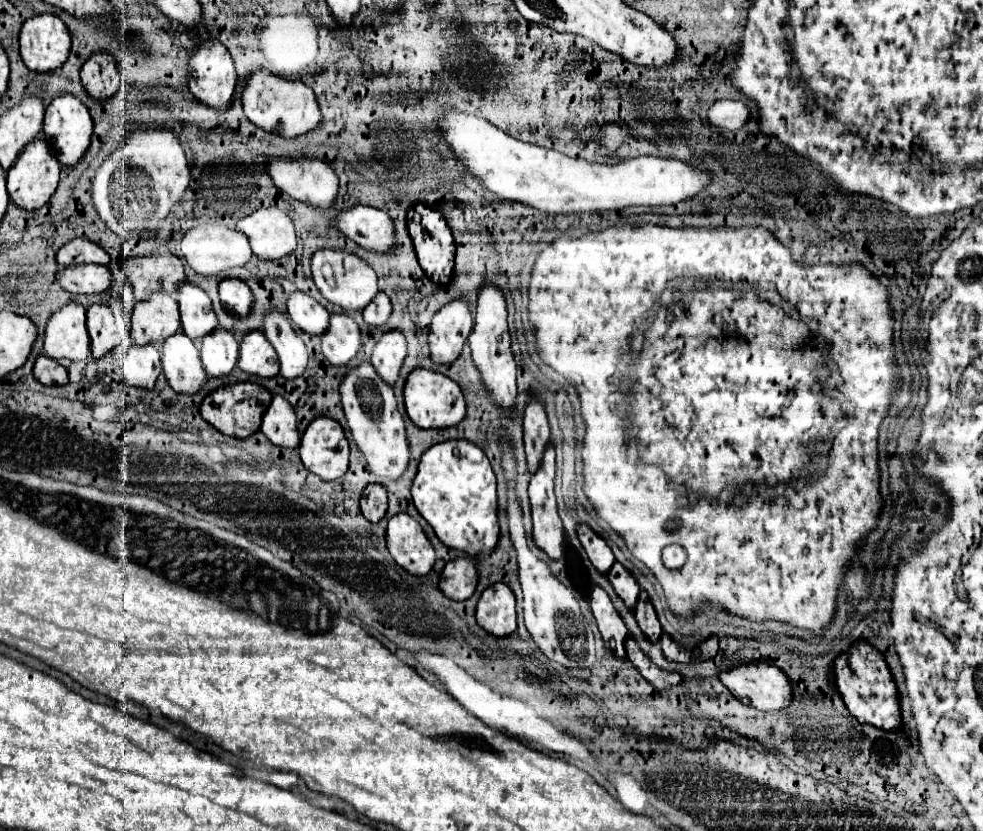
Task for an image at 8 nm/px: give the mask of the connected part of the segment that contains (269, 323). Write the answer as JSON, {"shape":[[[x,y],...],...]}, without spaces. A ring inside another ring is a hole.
{"shape":[[[277,309],[269,311],[263,321],[263,331],[269,343],[275,347],[281,363],[281,377],[291,381],[297,379],[307,367],[307,349],[301,337],[291,327],[291,321],[285,313]]]}

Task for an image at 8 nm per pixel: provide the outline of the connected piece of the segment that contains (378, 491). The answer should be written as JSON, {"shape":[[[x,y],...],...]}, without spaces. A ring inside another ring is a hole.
{"shape":[[[369,483],[361,495],[361,511],[371,523],[377,523],[387,511],[387,489],[379,483]]]}

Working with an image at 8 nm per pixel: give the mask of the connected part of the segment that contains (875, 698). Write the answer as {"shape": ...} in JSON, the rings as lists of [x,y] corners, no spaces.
{"shape":[[[861,639],[855,641],[849,647],[851,657],[837,657],[833,661],[833,681],[837,691],[841,693],[849,713],[859,721],[859,723],[871,723],[875,727],[881,727],[885,731],[901,727],[901,717],[899,717],[899,701],[897,701],[897,689],[891,679],[889,667],[885,663],[883,653],[879,653],[869,641]]]}

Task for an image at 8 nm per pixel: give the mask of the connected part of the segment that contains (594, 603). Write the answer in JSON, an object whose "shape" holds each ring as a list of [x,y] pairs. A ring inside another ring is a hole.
{"shape":[[[593,585],[591,589],[591,609],[595,615],[595,621],[599,625],[601,637],[607,643],[607,649],[611,649],[617,657],[625,657],[625,637],[627,637],[627,627],[621,619],[621,615],[617,613],[617,609],[613,607],[609,595],[605,589]]]}

